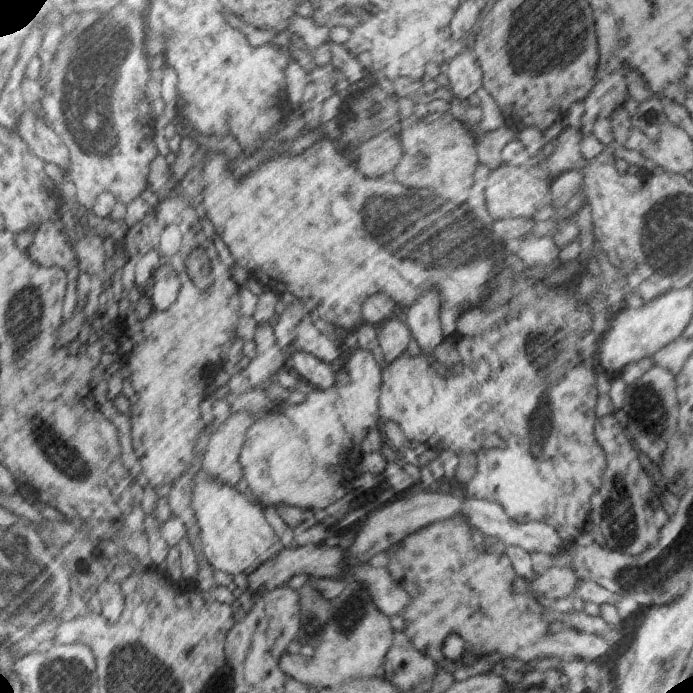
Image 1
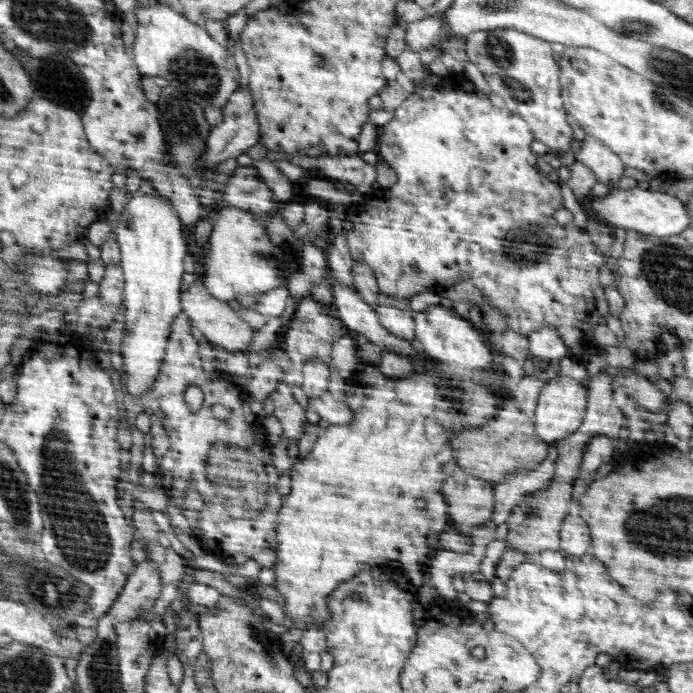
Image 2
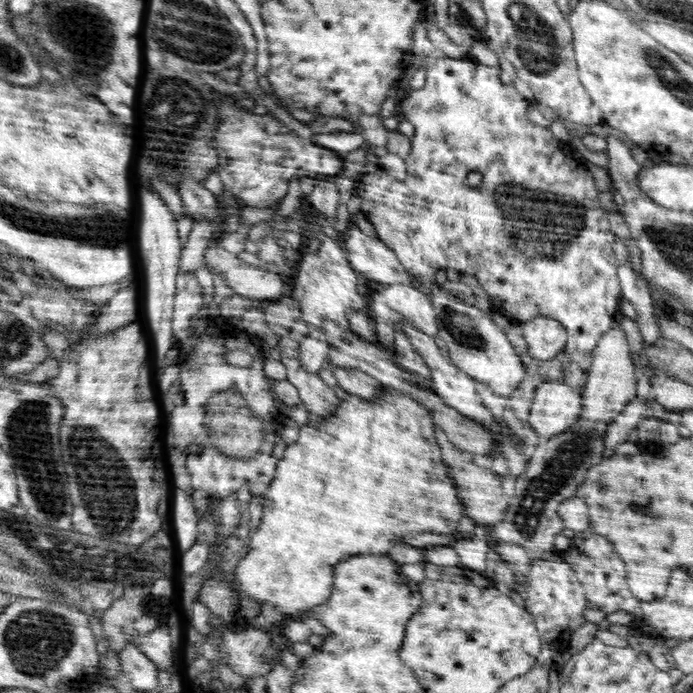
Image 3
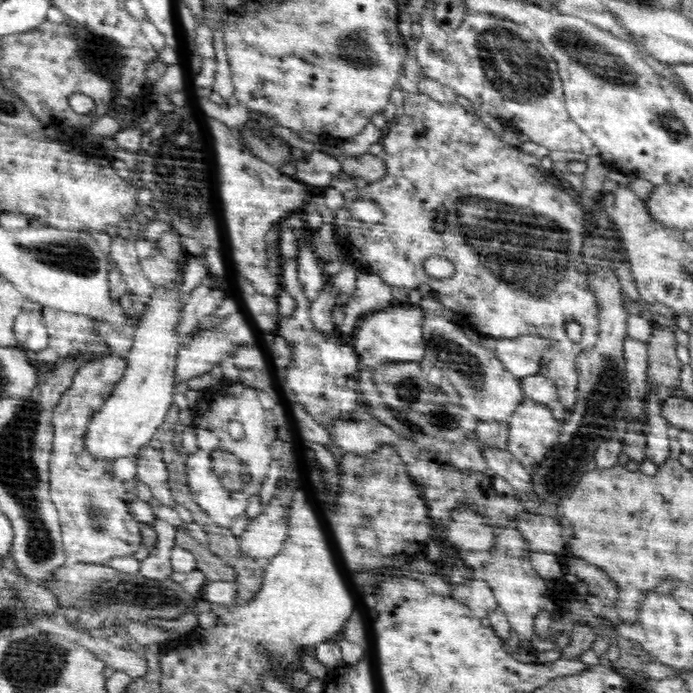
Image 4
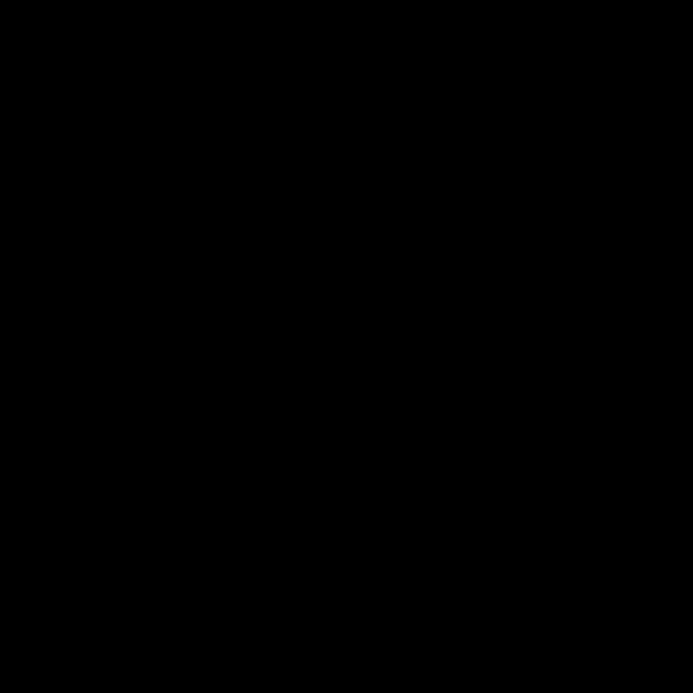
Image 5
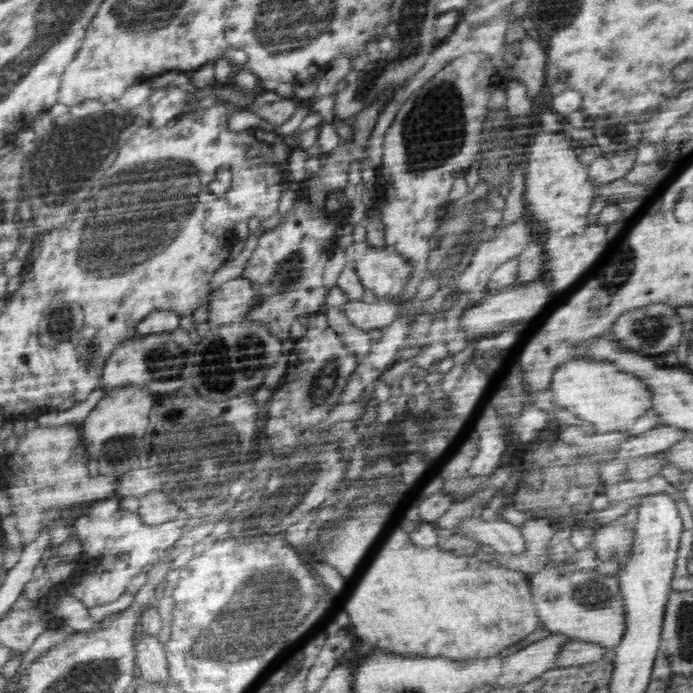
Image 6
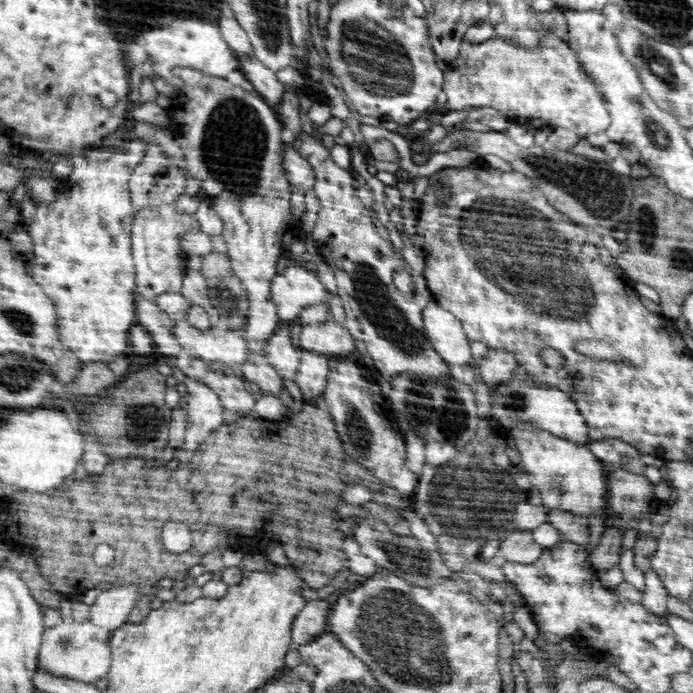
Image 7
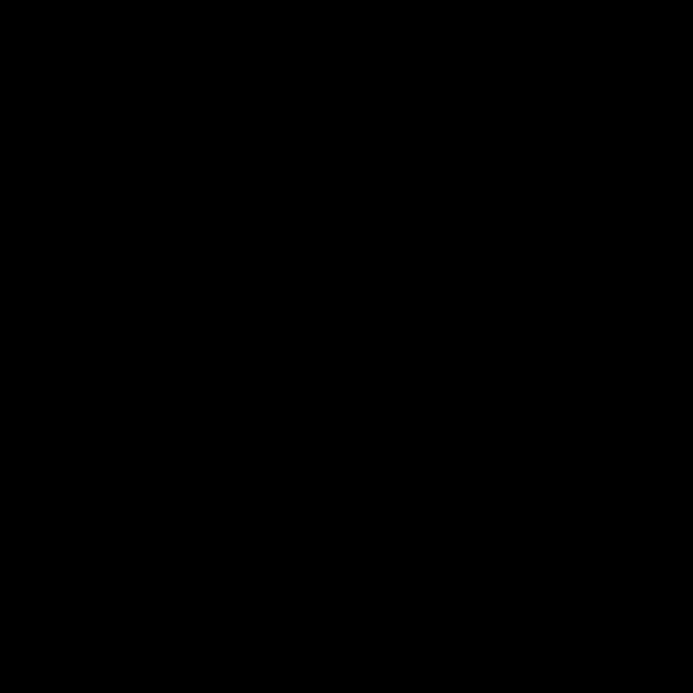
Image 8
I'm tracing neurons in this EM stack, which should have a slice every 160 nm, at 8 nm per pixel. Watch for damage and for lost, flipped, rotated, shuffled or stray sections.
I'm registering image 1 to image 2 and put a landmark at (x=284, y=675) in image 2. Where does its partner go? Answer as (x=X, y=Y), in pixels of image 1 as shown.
(x=122, y=87)

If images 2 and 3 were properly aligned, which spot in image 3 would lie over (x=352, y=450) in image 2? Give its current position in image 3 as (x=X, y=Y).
(x=358, y=417)

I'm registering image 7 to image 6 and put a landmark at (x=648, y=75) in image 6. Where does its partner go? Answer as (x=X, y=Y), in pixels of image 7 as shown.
(x=25, y=96)

